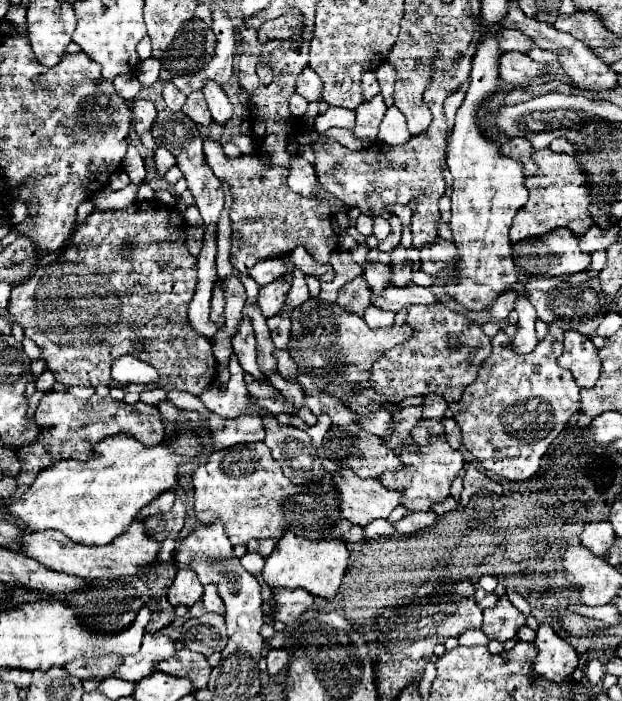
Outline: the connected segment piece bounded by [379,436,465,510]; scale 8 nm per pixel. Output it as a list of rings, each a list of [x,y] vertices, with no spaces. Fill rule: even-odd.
[[[433,436],[427,440],[427,446],[419,446],[417,452],[409,452],[405,446],[397,452],[401,458],[403,468],[399,470],[387,470],[379,476],[379,482],[389,490],[403,492],[401,506],[407,510],[431,510],[433,504],[443,502],[449,496],[449,486],[463,468],[463,454],[459,450],[453,450],[449,442],[445,442],[439,436]]]

